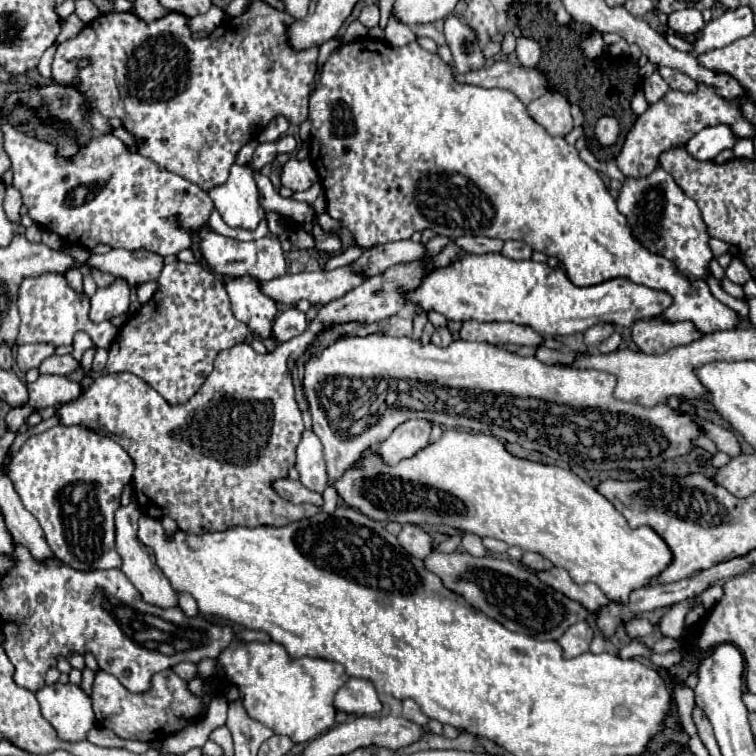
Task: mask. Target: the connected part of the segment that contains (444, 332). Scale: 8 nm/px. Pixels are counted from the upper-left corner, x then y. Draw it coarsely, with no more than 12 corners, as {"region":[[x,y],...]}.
{"region":[[447,326],[435,330],[431,342],[445,346],[453,340]]}

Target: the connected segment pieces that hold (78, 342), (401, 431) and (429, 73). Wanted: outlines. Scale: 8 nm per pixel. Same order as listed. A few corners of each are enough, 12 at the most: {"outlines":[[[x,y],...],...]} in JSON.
{"outlines":[[[79,332],[73,340],[73,356],[81,362],[89,348],[97,348],[87,334]],[[407,420],[379,444],[381,458],[397,464],[429,444],[431,422]],[[417,42],[329,54],[309,160],[357,246],[523,240],[709,334],[575,146]]]}

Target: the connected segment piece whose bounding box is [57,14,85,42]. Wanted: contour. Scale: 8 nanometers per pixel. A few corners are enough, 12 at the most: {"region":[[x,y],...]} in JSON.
{"region":[[75,14],[61,22],[57,42],[77,36],[85,24]]}

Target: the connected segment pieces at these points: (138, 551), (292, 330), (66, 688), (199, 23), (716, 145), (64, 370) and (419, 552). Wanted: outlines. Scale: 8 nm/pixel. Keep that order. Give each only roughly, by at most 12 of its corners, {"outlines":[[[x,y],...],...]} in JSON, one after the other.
{"outlines":[[[137,504],[115,512],[123,574],[147,604],[179,602],[155,566],[153,550],[137,540]],[[289,308],[275,318],[271,338],[287,342],[305,330],[305,314]],[[75,684],[37,694],[57,738],[81,742],[95,726],[91,698]],[[219,6],[193,16],[193,36],[213,32],[225,18]],[[729,124],[709,126],[687,142],[697,160],[713,160],[739,138]],[[69,354],[49,356],[41,362],[41,374],[71,374]],[[403,526],[401,546],[417,558],[433,552],[433,538],[419,526]]]}

